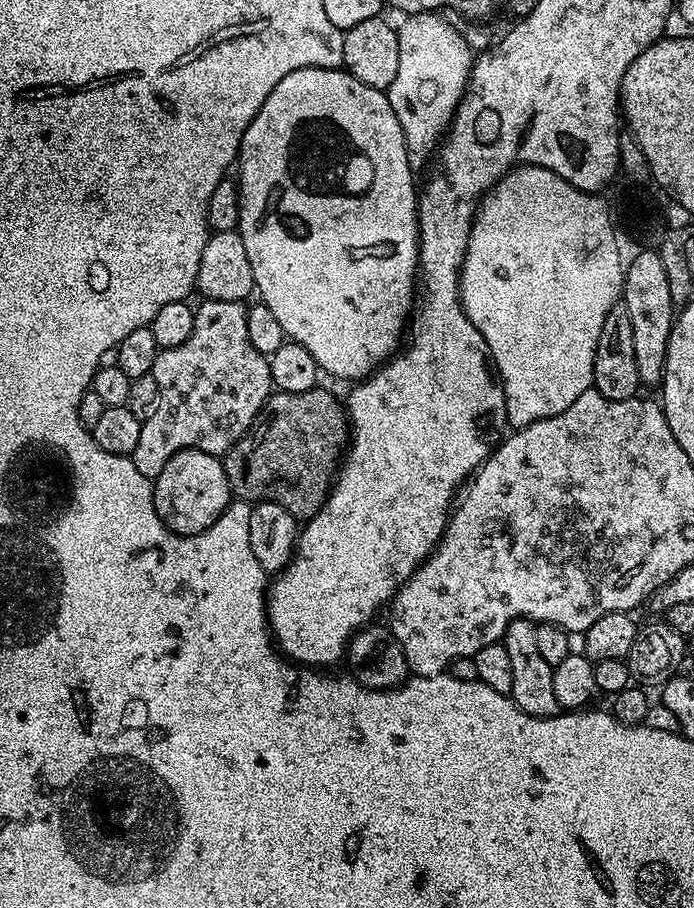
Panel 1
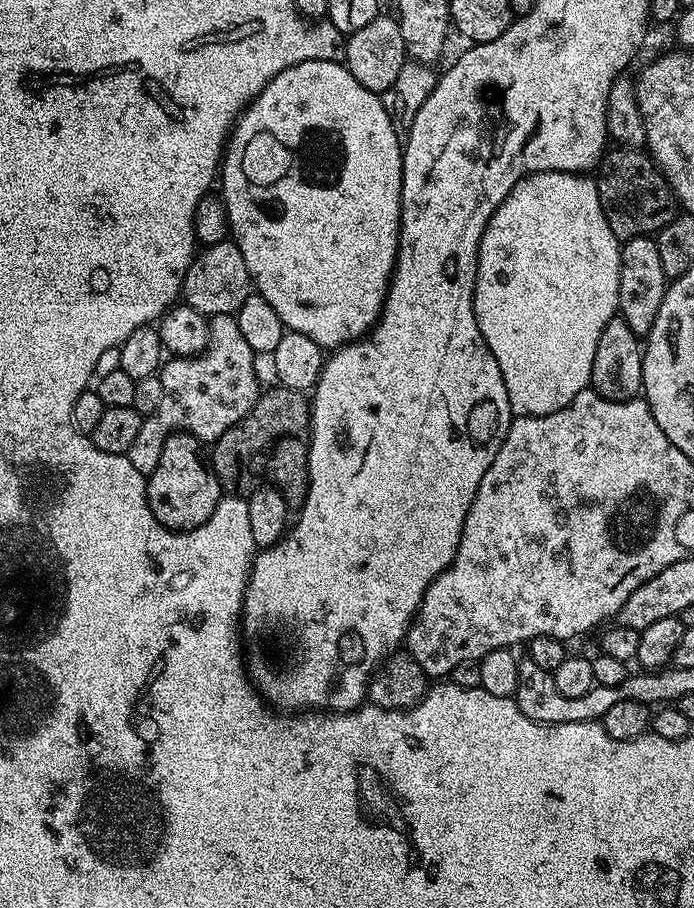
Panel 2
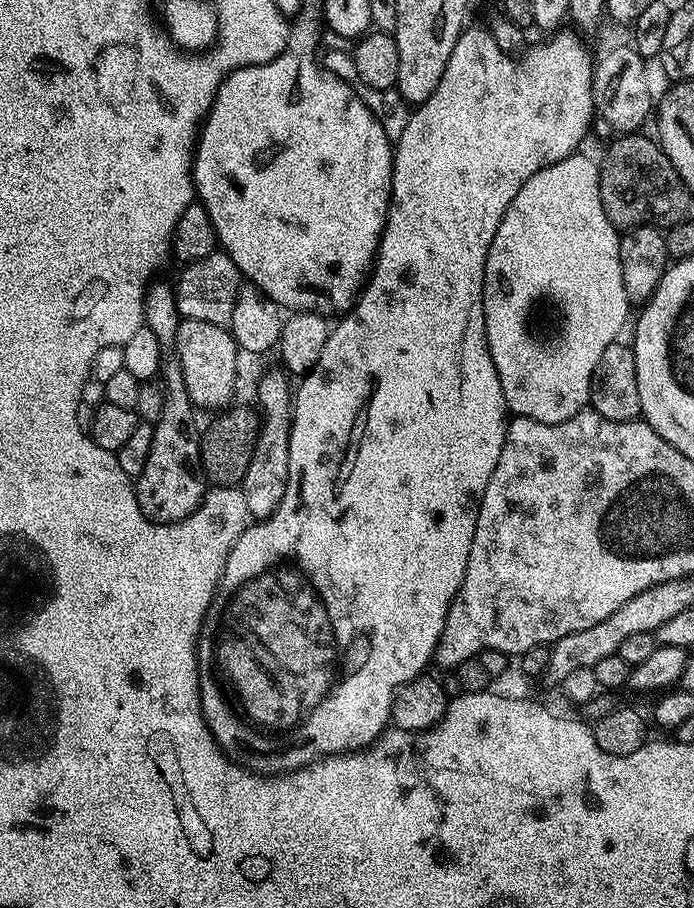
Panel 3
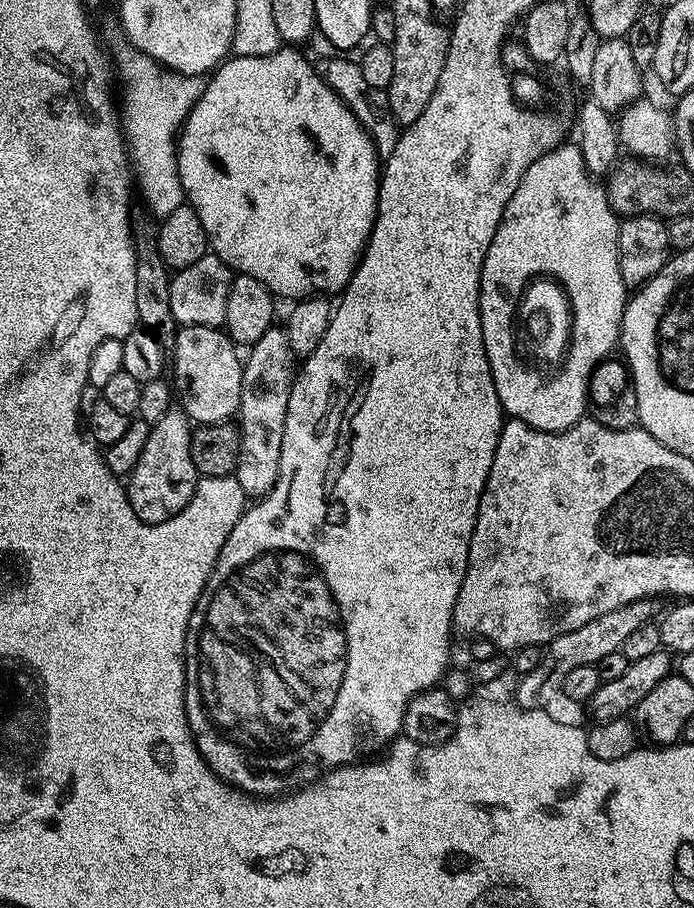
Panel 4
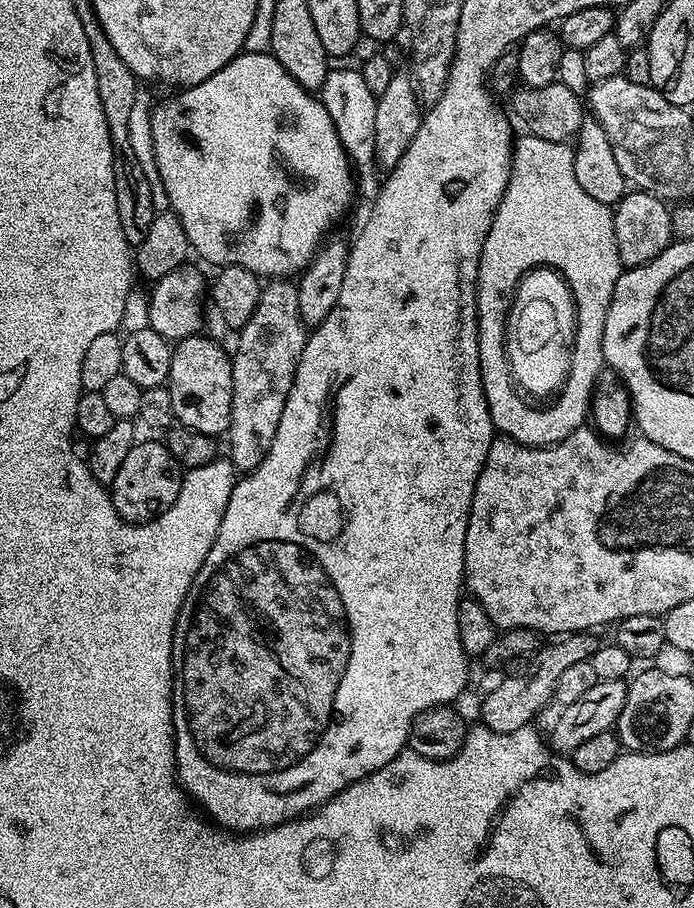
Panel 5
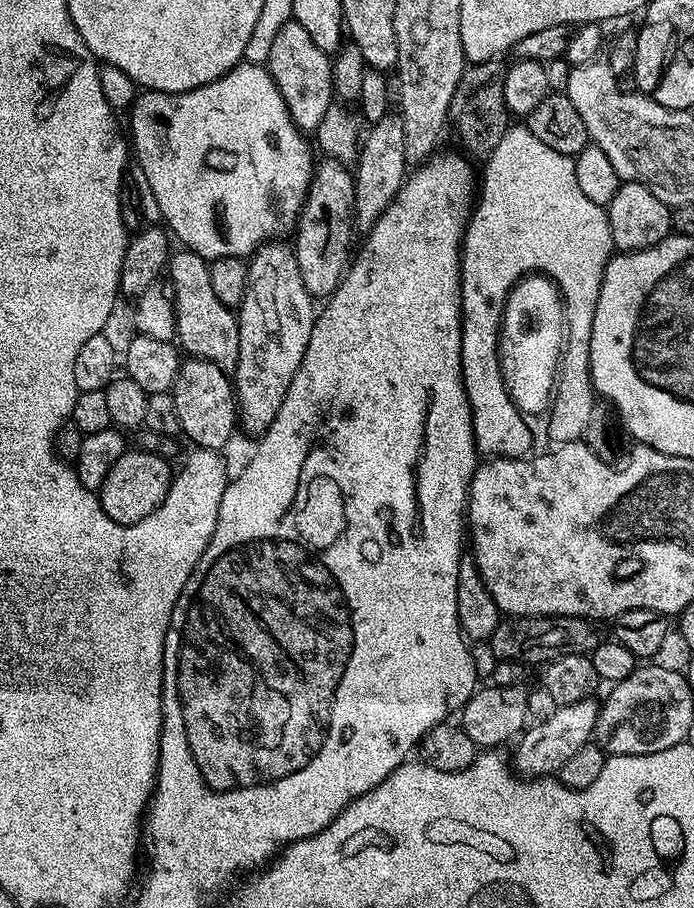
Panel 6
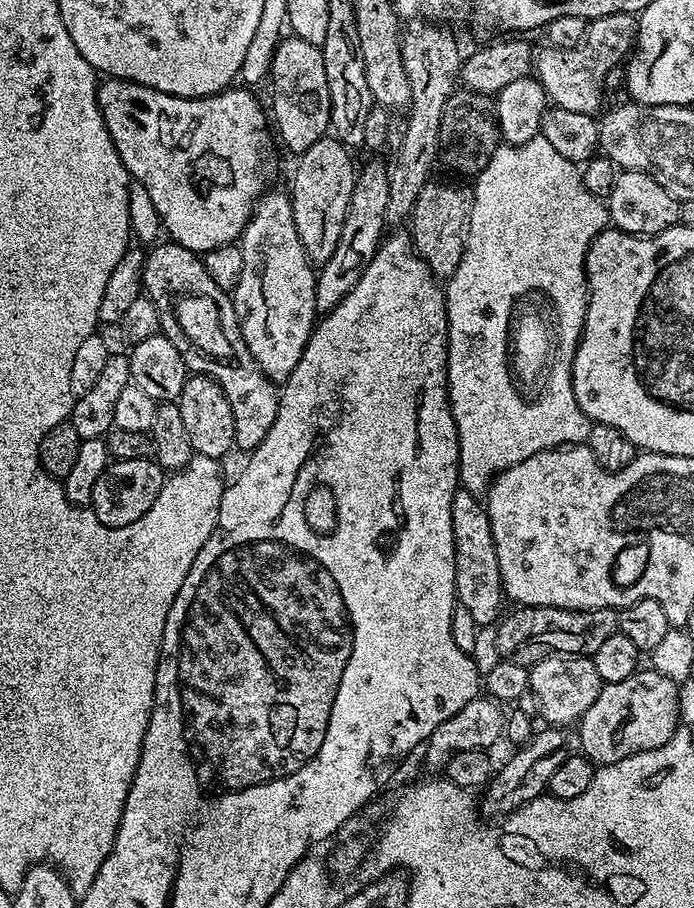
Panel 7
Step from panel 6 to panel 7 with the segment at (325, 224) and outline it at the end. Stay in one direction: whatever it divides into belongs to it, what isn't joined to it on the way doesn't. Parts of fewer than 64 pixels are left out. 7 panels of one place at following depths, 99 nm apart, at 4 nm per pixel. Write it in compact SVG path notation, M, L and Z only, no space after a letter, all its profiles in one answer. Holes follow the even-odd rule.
M331 135L324 136L310 150L299 153L296 173L292 176L290 199L294 210L294 226L298 226L298 238L313 265L325 264L338 246L342 234L342 222L346 222L346 210L350 206L350 194L354 194L357 165L352 165L350 148Z

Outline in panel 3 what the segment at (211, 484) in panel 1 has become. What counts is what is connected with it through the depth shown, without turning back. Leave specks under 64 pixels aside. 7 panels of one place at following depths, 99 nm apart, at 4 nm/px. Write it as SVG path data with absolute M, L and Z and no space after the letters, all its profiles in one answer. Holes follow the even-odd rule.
M153 283L144 297L144 323L150 330L154 330L154 338L160 343L160 375L164 390L162 402L162 414L152 425L152 441L150 442L150 454L146 458L146 466L142 466L142 474L135 477L136 501L140 507L140 513L153 524L180 524L187 521L190 514L194 514L197 508L206 500L206 481L204 468L200 465L200 437L201 429L196 429L196 416L192 409L193 401L187 395L188 387L182 378L182 366L176 357L176 330L181 322L181 314L176 305L176 294L171 283Z

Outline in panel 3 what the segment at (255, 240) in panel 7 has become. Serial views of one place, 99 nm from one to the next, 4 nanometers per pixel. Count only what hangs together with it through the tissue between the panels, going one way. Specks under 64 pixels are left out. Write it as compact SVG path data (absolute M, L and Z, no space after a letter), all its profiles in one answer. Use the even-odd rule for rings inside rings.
M277 370L260 380L256 388L255 403L264 413L260 433L256 436L256 447L252 450L252 461L244 475L242 491L246 498L246 510L253 521L261 522L271 517L278 510L288 485L288 447L290 446L290 430L294 392L288 388L289 377Z

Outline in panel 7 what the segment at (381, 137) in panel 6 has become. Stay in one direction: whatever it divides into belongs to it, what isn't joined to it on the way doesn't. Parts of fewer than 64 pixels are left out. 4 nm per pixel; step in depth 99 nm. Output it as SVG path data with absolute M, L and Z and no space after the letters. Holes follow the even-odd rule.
M368 164L356 173L354 194L350 194L350 206L346 210L346 222L342 222L342 234L338 238L338 246L334 246L334 254L325 264L319 265L316 272L316 311L323 314L330 312L354 286L358 286L358 278L370 266L376 251L385 239L386 201L390 198L390 175L387 167L380 164Z

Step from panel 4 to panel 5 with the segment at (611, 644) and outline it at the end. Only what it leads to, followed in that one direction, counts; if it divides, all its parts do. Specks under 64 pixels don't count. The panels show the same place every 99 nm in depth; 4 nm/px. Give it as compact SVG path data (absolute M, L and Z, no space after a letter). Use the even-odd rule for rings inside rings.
M591 631L574 632L561 635L553 644L548 644L539 649L529 659L526 670L517 676L505 675L504 681L497 688L492 688L488 692L488 697L484 700L484 705L480 708L479 719L490 730L495 732L513 732L519 728L529 727L533 723L532 719L554 700L554 693L558 686L558 678L569 666L574 666L574 662L588 660L594 654L598 646Z

